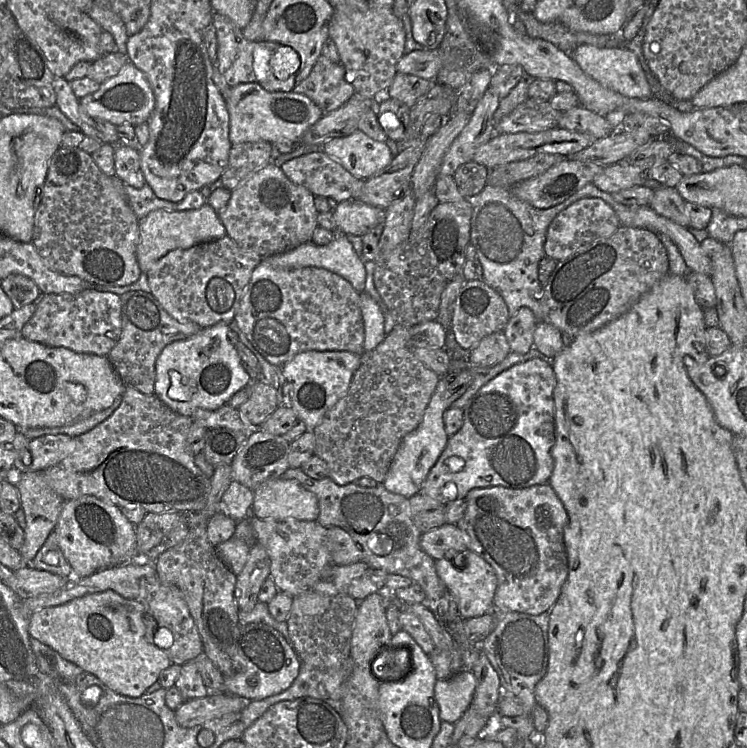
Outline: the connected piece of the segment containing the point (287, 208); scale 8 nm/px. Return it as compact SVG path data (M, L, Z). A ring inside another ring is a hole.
M273 162L245 177L231 191L231 197L218 217L226 235L241 248L262 258L287 252L311 241L318 227L315 196L305 187L292 182Z

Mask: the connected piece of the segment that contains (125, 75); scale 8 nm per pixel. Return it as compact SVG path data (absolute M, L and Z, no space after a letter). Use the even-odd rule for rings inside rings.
M128 61L117 75L106 80L92 94L80 99L80 107L92 119L102 119L114 124L136 126L146 122L153 112L155 99L145 74Z

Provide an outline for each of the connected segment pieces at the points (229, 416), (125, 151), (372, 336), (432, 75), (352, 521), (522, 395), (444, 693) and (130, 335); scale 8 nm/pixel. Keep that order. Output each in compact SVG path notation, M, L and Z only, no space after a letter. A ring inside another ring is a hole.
M225 404L215 410L198 408L192 413L190 417L193 421L201 423L208 429L213 427L221 427L243 432L260 430L247 426L243 422L239 410L231 407L228 404Z
M134 143L115 144L114 149L115 176L123 183L134 188L146 184L140 165L139 147Z
M366 291L360 293L360 309L364 323L364 351L368 352L384 340L384 315L378 303Z
M440 50L412 51L404 54L397 63L398 73L411 74L419 78L435 81L441 69Z
M288 468L281 478L296 480L316 495L319 505L316 521L326 528L339 527L347 532L363 551L362 561L369 568L405 576L420 585L426 596L421 604L427 605L438 616L438 601L443 598L447 588L436 574L435 560L420 546L422 533L411 519L407 498L389 492L383 485L370 488L352 482L340 486L329 477L313 479L301 468Z
M537 357L511 366L483 385L462 408L462 427L448 438L445 449L429 471L419 493L446 505L464 499L475 488L526 488L548 483L554 467L552 448L555 444L555 384L551 363Z
M462 670L449 679L437 679L434 697L441 721L456 723L469 708L475 692L476 680L469 670Z
M142 290L129 291L120 296L121 336L107 355L111 365L125 384L143 394L154 394L155 363L168 344L186 339L202 328L194 322L180 322L170 316L151 294Z

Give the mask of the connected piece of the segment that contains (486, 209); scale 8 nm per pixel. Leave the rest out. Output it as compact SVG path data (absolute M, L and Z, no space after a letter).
M487 183L471 203L470 244L475 247L482 264L482 280L502 296L510 317L519 308L527 307L538 321L544 321L540 307L543 286L538 278L538 265L545 257L547 229L552 220L571 205L571 197L553 207L537 209L515 197L511 189Z

